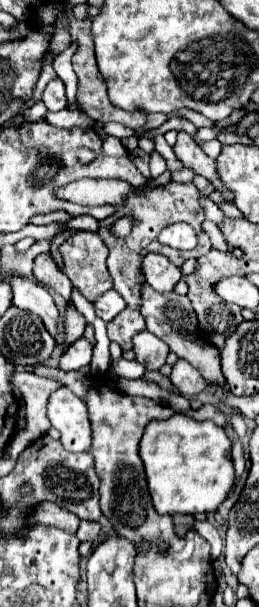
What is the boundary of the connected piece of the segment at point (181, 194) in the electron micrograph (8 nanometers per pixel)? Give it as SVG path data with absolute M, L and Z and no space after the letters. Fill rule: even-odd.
M80 179L76 183L70 183L68 187L58 191L64 199L80 203L80 205L102 205L102 203L110 203L116 207L114 215L106 217L104 221L100 221L100 229L98 235L102 237L102 241L106 243L106 247L110 249L108 255L108 271L112 275L112 285L114 289L126 299L128 307L118 313L110 323L108 323L108 337L110 341L118 343L122 347L122 351L130 351L132 349L132 337L140 331L146 329L144 325L144 317L140 315L138 307L140 307L140 287L144 283L144 275L140 271L140 261L146 253L154 251L154 253L162 253L166 255L174 265L182 265L186 259L190 257L202 257L212 249L210 237L204 233L202 223L206 219L204 215L204 207L200 205L200 197L202 193L196 189L194 183L176 183L176 181L168 181L166 185L158 185L158 187L144 187L140 193L136 193L136 189L130 183L124 181L104 181L104 179ZM122 215L132 215L134 217L134 227L132 233L128 237L112 237L110 235L110 223L114 223L116 219L120 219ZM176 221L186 221L190 223L198 235L200 235L200 245L192 251L180 251L180 249L172 249L168 245L162 245L158 241L158 235L164 227L176 223Z

